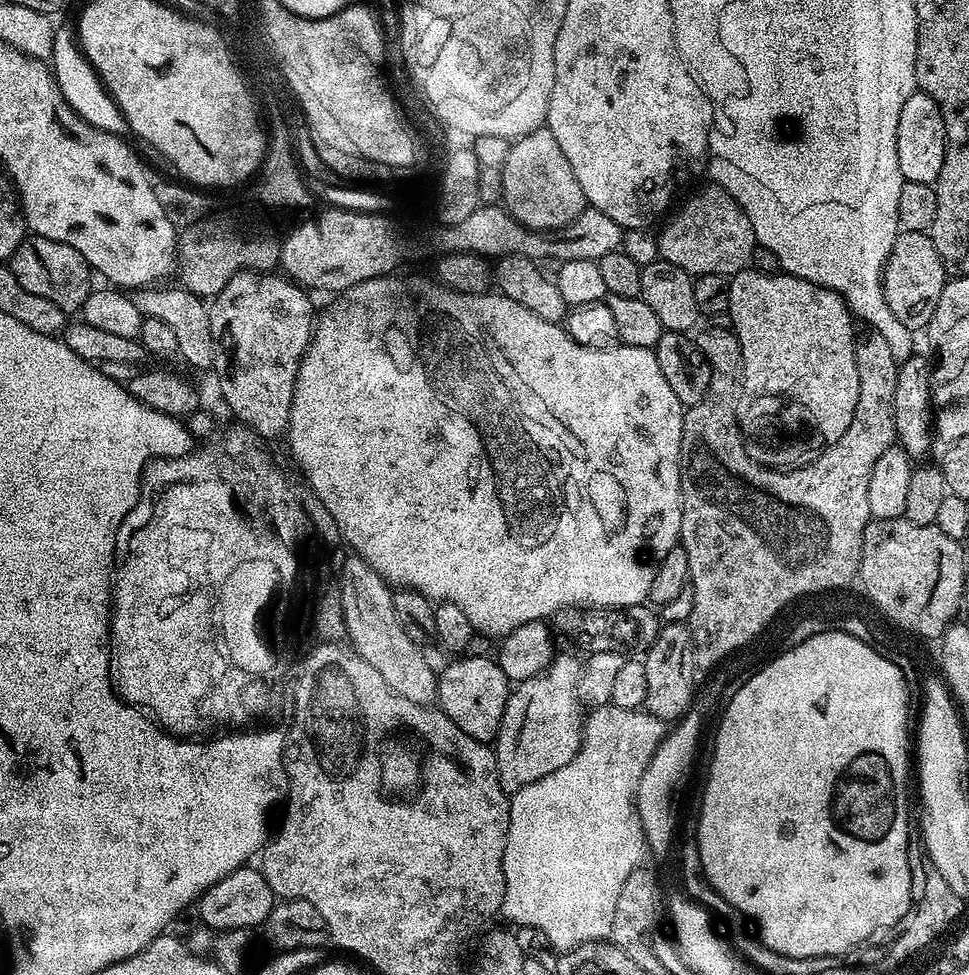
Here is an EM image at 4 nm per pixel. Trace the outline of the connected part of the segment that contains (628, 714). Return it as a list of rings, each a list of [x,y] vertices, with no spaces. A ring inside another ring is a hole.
[[[612,703],[595,705],[587,713],[584,721],[584,739],[580,741],[574,758],[562,766],[562,770],[554,770],[554,774],[546,774],[546,778],[538,778],[538,782],[530,782],[522,790],[511,793],[510,796],[510,826],[506,834],[506,850],[504,851],[504,907],[503,915],[508,915],[513,920],[513,925],[542,930],[552,947],[561,953],[570,951],[583,944],[595,940],[608,940],[612,935],[614,926],[614,906],[618,903],[618,894],[622,885],[635,868],[641,867],[640,860],[646,856],[646,845],[639,814],[636,813],[636,791],[639,780],[646,773],[647,764],[654,758],[655,751],[664,740],[666,733],[665,721],[654,718],[647,710],[622,710],[622,706]]]

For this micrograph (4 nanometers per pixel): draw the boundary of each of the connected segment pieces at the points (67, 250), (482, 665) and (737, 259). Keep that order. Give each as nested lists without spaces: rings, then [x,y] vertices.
[[[29,235],[14,250],[6,266],[12,271],[14,278],[18,278],[18,283],[30,290],[30,294],[39,294],[41,298],[54,302],[54,306],[61,308],[65,314],[79,313],[86,298],[94,291],[94,273],[88,267],[86,258],[82,258],[78,250],[50,238]]]
[[[461,655],[453,664],[448,664],[439,673],[437,686],[438,707],[445,716],[449,716],[470,738],[485,742],[495,741],[500,733],[502,714],[506,710],[510,681],[508,675],[500,669],[499,663],[491,655],[468,657]]]
[[[715,186],[707,187],[701,192],[694,193],[681,206],[680,213],[661,232],[658,232],[659,259],[686,270],[688,275],[693,278],[702,274],[722,274],[731,278],[751,265],[752,251],[758,246],[756,235],[750,226],[750,218],[746,218],[742,206],[738,206],[738,202],[734,202],[734,198],[730,198],[730,194],[726,194],[726,190]]]

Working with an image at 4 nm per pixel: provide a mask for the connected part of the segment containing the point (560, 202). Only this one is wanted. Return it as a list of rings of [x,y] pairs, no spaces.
[[[545,126],[534,130],[530,134],[511,141],[509,156],[502,167],[503,207],[522,226],[532,228],[535,232],[555,232],[557,228],[564,228],[586,207],[586,201],[582,194],[582,186],[578,186],[578,178],[574,178],[574,170],[570,170],[570,162],[566,162],[566,154],[558,147],[558,141],[554,134]]]

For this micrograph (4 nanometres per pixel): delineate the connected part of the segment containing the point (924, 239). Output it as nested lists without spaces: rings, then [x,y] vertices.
[[[901,231],[884,267],[884,297],[894,318],[910,330],[927,329],[930,318],[934,318],[938,298],[942,298],[945,283],[946,269],[931,235],[928,232]]]

